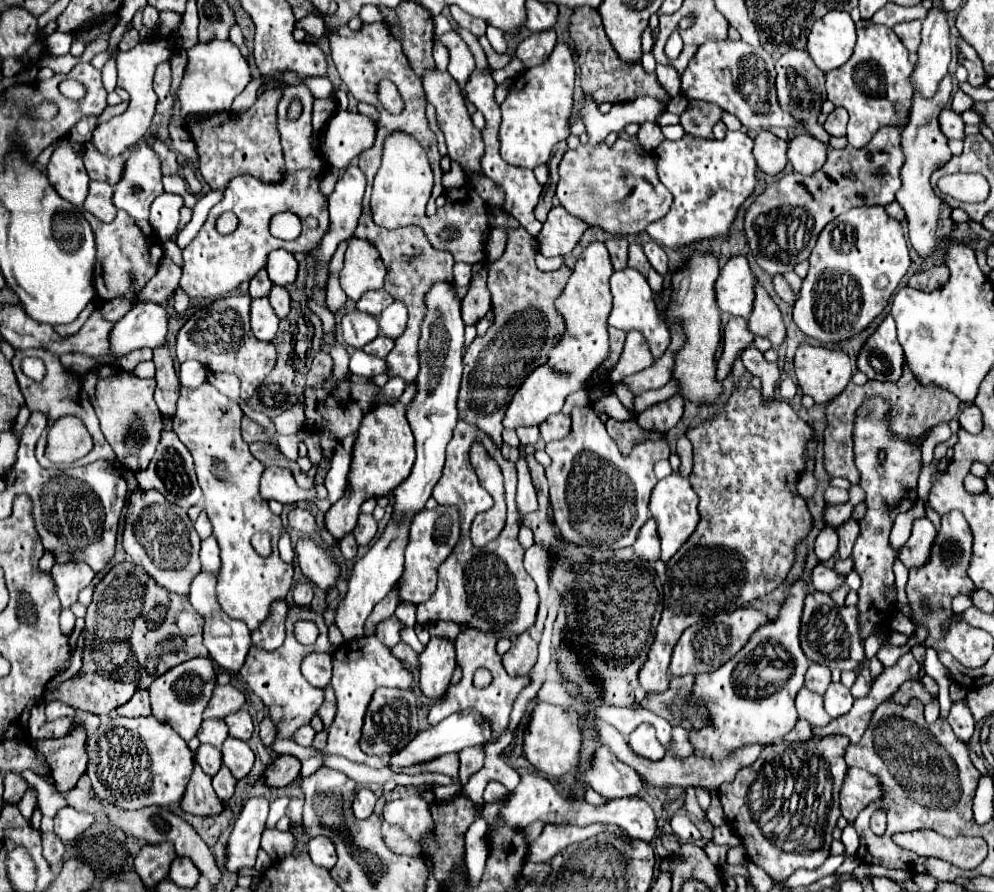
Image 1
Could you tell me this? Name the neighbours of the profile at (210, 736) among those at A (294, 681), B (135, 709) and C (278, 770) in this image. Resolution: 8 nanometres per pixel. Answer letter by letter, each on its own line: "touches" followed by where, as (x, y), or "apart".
A: apart
B: apart
C: apart

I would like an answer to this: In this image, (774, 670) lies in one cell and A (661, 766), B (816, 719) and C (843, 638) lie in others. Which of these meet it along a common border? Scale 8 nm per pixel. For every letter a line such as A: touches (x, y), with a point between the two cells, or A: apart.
A: touches (729, 753)
B: touches (794, 701)
C: touches (800, 628)

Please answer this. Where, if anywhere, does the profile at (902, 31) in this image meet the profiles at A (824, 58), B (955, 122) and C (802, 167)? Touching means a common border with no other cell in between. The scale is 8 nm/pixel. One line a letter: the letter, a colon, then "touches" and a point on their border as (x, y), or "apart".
A: apart
B: apart
C: apart

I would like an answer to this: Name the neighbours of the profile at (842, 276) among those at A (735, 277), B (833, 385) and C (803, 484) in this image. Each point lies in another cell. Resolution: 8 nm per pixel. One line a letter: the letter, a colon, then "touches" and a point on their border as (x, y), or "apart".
A: apart
B: touches (824, 346)
C: apart

